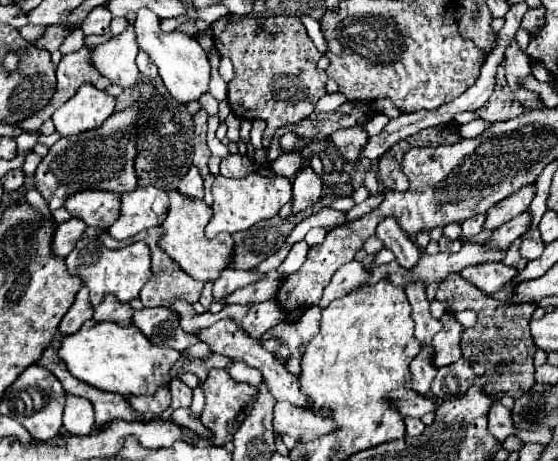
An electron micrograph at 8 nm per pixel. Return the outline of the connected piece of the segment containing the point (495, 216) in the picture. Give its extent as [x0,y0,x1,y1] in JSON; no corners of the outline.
[483,184,535,230]

